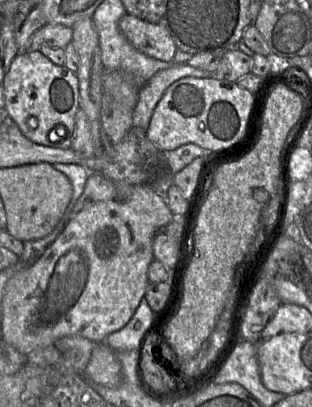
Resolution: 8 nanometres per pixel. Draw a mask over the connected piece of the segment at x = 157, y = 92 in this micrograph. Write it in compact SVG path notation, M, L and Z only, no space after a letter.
M187 63L161 70L143 84L139 90L139 100L133 111L133 126L147 130L152 114L167 88L184 77L207 78L209 73Z

